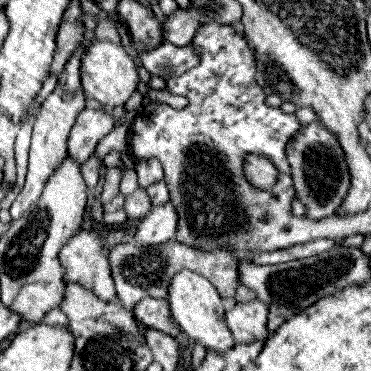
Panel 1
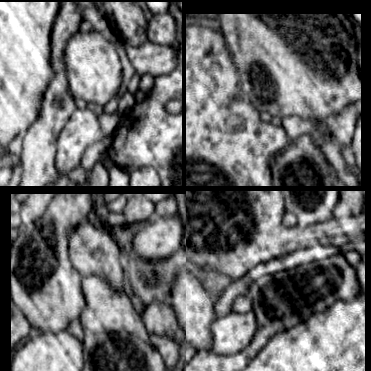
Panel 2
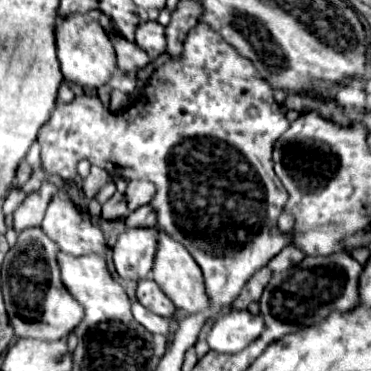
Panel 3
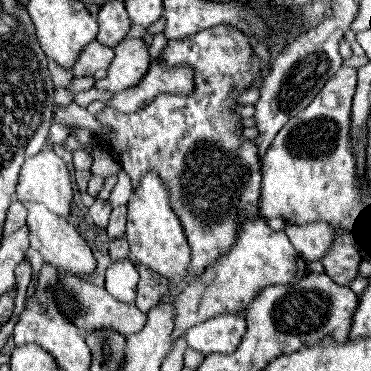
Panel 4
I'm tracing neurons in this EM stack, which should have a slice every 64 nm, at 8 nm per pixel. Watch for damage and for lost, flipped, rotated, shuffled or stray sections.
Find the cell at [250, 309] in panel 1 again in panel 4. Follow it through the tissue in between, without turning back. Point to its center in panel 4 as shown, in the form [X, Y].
[223, 334]

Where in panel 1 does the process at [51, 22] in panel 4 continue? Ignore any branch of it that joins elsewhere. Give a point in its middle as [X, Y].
[110, 77]

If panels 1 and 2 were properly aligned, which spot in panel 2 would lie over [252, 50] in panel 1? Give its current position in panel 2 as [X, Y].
[239, 59]

